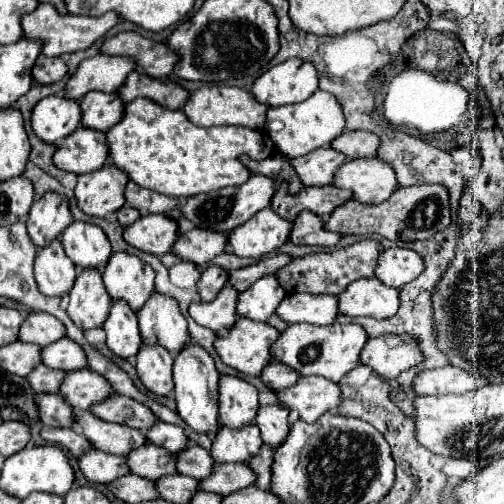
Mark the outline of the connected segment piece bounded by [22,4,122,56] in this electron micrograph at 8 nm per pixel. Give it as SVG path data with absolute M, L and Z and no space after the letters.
M38 4L38 8L22 18L22 30L26 38L42 40L42 54L46 56L62 56L72 54L78 50L90 48L98 38L102 38L110 28L114 28L122 18L116 12L106 12L100 18L88 18L88 16L74 16L74 14L58 14L58 10L52 4Z

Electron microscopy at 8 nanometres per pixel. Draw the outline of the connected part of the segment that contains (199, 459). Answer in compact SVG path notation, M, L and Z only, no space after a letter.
M194 444L194 446L188 446L184 452L178 454L176 466L178 466L178 472L184 476L204 480L206 476L212 474L216 460L212 458L212 454L206 448Z

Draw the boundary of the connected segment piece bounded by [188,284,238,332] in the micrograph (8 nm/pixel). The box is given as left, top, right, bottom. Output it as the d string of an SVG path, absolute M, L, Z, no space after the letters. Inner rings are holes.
M226 284L226 288L218 292L214 302L194 302L194 304L190 304L188 312L198 324L202 324L214 332L230 330L238 318L236 296L238 296L236 288Z

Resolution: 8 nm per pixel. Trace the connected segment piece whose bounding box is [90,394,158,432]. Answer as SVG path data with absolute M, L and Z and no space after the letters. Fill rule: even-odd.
M112 394L108 400L92 406L90 410L100 420L127 424L132 428L140 428L142 432L148 432L158 422L158 418L148 406L136 400L130 400L128 396L120 396L120 394Z

